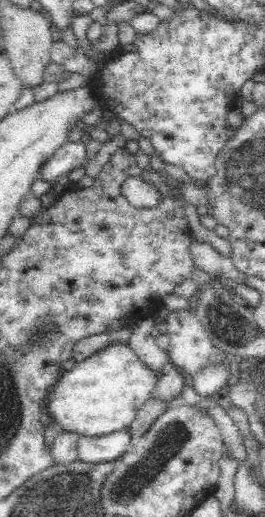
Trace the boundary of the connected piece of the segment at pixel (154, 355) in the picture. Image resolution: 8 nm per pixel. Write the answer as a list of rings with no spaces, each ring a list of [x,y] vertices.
[[[153,318],[138,320],[135,328],[131,329],[132,334],[127,343],[138,358],[160,377],[170,366],[170,357],[155,342],[156,337],[152,334],[155,325]]]

